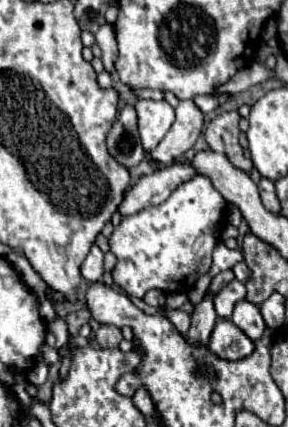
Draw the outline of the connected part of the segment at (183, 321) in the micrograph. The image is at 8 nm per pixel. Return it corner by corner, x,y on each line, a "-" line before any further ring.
167,310
167,318
169,318
169,322
177,328
177,332
179,332
181,336
187,334
189,322
191,322
191,316
189,316
187,312
183,312
183,310

